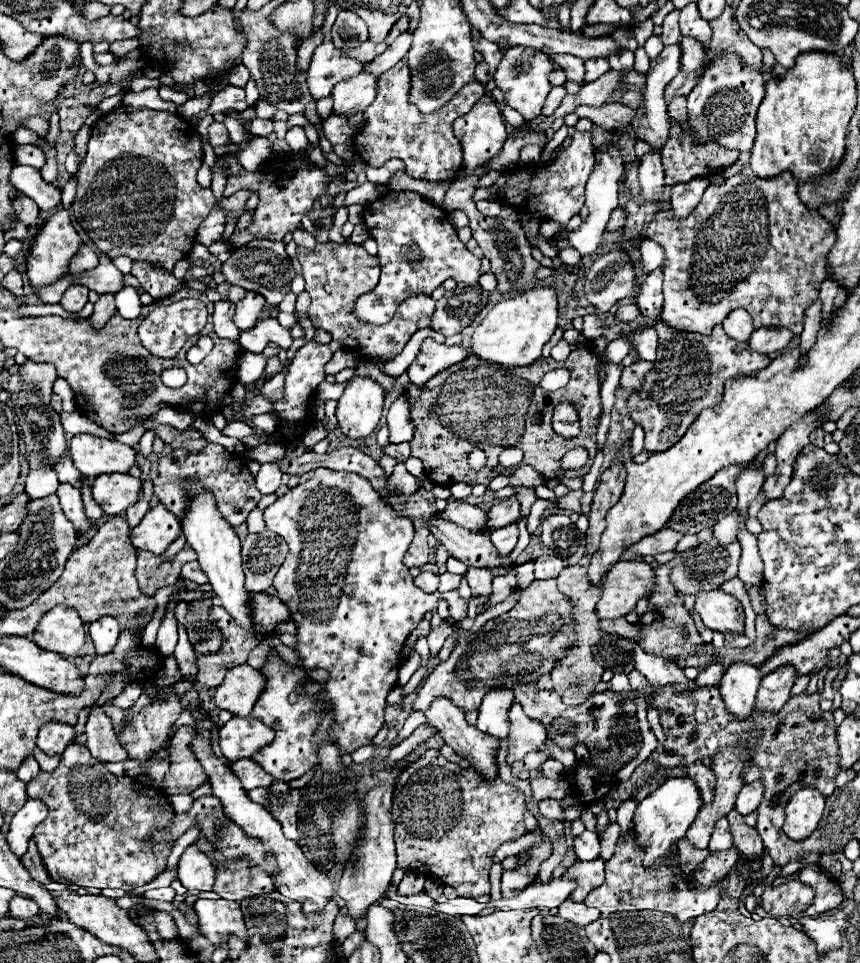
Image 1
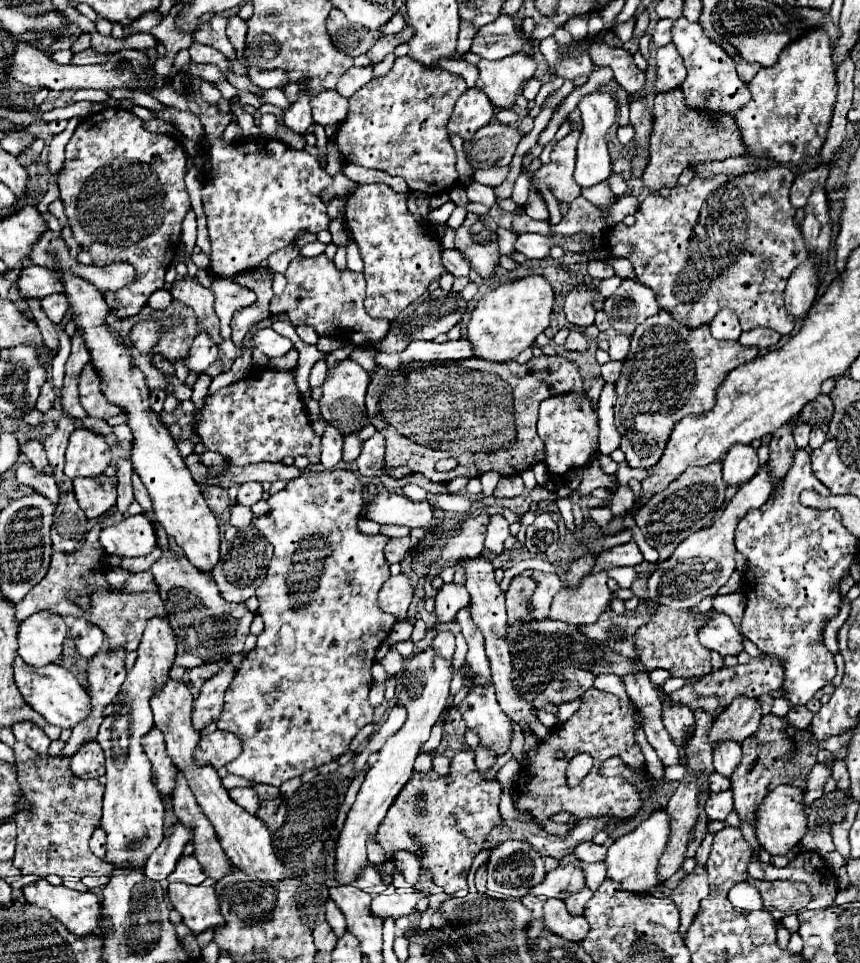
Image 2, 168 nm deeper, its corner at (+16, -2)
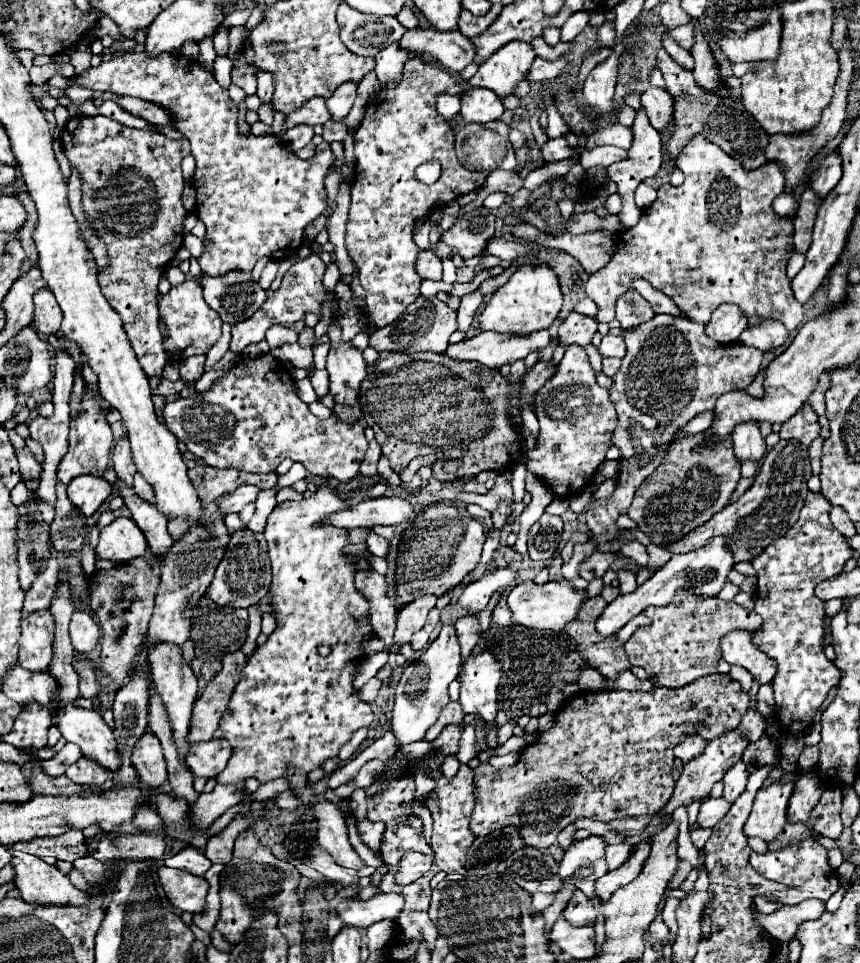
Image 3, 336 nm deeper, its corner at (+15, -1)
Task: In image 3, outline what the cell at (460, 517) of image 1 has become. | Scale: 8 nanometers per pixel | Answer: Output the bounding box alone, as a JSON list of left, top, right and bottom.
[321,497,413,529]

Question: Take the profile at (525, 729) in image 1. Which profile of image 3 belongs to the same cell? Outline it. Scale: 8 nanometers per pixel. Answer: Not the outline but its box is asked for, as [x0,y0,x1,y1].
[461,653,501,723]

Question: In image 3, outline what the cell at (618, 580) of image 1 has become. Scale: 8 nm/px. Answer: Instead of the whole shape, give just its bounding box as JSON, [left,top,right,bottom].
[507,581,583,631]

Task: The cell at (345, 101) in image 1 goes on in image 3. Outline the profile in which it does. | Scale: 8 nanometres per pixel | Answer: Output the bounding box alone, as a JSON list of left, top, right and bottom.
[285,97,331,129]

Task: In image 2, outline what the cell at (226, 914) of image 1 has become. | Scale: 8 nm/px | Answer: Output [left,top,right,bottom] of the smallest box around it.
[168,882,224,934]

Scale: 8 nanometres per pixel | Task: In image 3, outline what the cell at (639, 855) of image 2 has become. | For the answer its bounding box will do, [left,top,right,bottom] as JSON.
[595,845,651,903]

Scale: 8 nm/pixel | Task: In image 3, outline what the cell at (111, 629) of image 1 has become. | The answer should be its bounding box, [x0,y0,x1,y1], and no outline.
[69,611,101,655]

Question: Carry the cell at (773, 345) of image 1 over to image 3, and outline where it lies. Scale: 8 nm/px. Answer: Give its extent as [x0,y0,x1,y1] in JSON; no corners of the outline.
[739,321,789,352]

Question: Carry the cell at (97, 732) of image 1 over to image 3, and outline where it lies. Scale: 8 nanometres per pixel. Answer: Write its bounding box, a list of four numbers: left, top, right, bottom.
[65,757,111,787]

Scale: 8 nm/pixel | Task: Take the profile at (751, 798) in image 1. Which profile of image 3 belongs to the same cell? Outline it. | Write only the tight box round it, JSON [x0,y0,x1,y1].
[697,799,729,829]

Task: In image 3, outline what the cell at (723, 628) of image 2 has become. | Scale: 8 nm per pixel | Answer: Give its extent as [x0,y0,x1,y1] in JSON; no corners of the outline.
[721,633,777,685]

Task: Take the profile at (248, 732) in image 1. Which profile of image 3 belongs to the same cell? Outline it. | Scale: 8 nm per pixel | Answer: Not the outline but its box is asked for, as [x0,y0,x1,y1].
[185,739,231,779]

